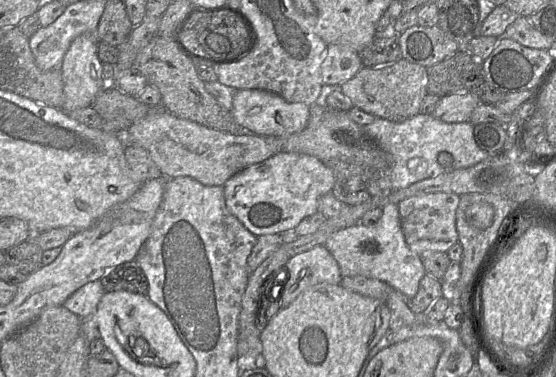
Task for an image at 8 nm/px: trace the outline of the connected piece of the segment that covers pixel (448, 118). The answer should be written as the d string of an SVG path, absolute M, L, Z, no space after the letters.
M478 91L447 95L440 98L433 115L446 123L466 122L479 104Z

